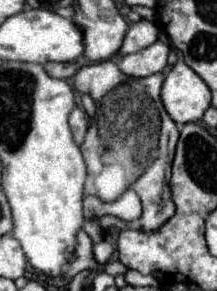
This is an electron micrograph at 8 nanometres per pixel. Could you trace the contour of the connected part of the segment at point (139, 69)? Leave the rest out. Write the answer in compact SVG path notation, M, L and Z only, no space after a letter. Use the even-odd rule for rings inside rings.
M156 40L152 46L146 46L140 52L122 56L118 66L126 76L134 76L134 78L150 76L150 74L166 70L168 52L170 52L170 46L162 40Z

